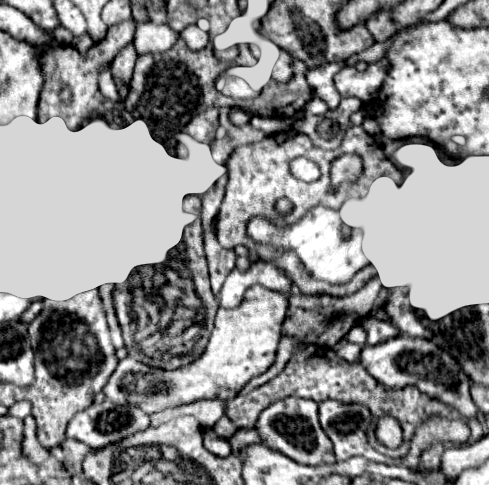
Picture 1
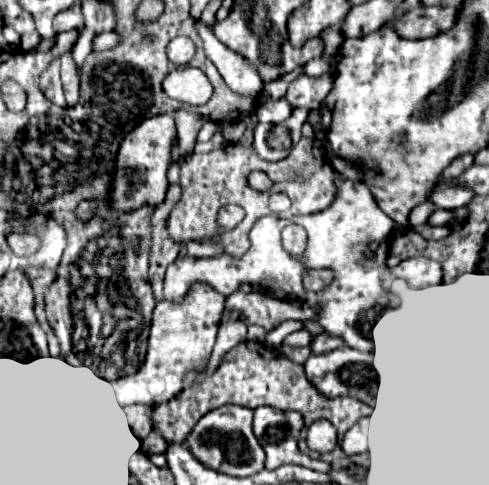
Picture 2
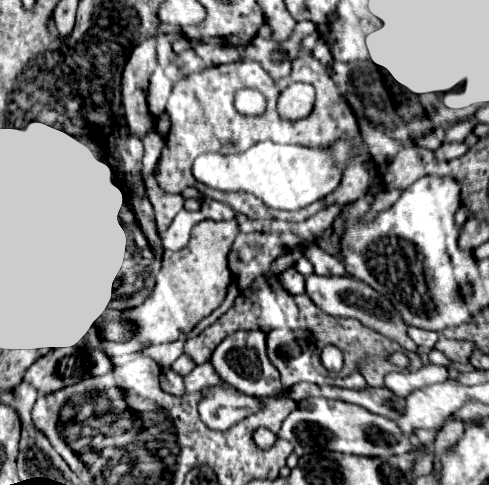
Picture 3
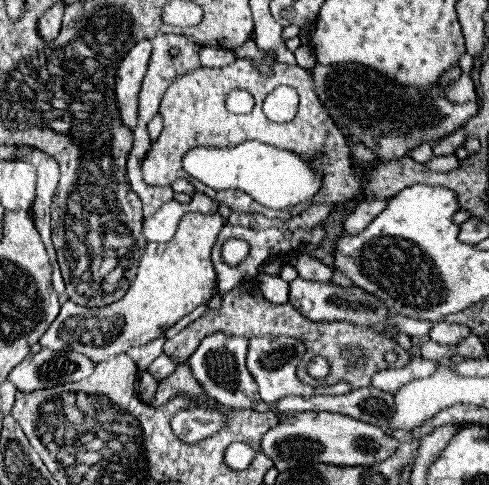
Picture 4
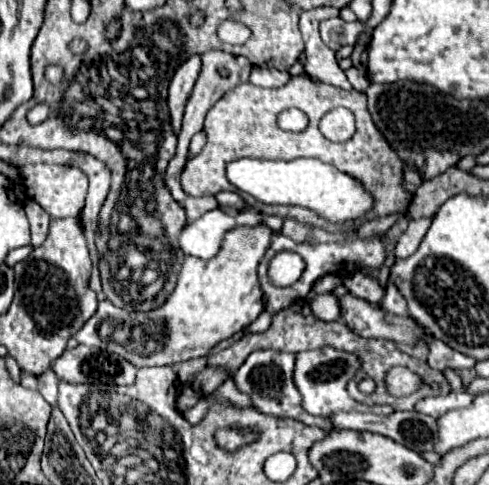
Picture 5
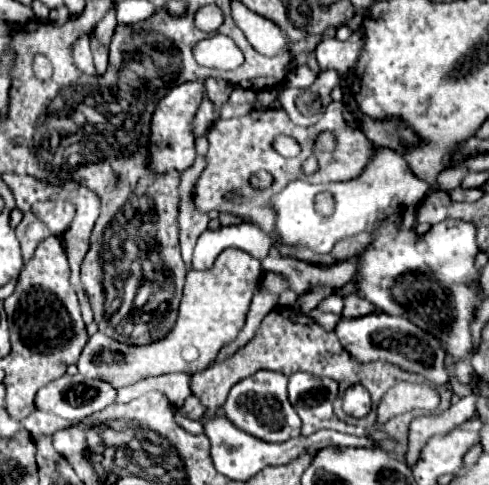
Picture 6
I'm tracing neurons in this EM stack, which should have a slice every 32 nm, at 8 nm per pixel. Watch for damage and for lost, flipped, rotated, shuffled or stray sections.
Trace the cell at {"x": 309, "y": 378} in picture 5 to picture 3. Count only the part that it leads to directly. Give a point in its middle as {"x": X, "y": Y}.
{"x": 290, "y": 351}

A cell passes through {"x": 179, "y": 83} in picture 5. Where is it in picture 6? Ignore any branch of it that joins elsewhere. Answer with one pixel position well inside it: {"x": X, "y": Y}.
{"x": 172, "y": 147}

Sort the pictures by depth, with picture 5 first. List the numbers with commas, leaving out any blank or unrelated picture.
5, 4, 3, 1, 6, 2

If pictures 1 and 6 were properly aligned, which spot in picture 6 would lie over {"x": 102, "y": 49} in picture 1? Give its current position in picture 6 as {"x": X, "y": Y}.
{"x": 81, "y": 25}

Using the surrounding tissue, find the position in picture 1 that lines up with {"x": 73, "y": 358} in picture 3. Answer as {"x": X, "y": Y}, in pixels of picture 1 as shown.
{"x": 116, "y": 413}

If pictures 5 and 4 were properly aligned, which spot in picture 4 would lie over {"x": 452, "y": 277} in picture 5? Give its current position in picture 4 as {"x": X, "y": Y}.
{"x": 405, "y": 253}

